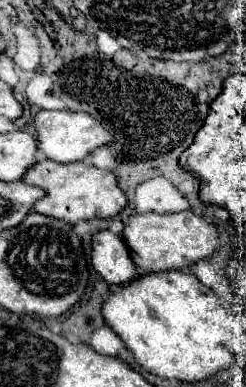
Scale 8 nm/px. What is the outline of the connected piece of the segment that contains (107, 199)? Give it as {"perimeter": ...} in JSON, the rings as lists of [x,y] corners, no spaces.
{"perimeter":[[[40,159],[38,163],[34,163],[28,169],[28,173],[24,173],[22,181],[46,191],[46,195],[32,205],[32,209],[36,213],[60,219],[70,225],[74,225],[76,221],[86,221],[86,219],[94,219],[94,217],[98,217],[98,219],[114,217],[126,205],[126,195],[118,187],[114,173],[86,165],[84,161],[64,165],[64,163],[56,163],[52,159]]]}

